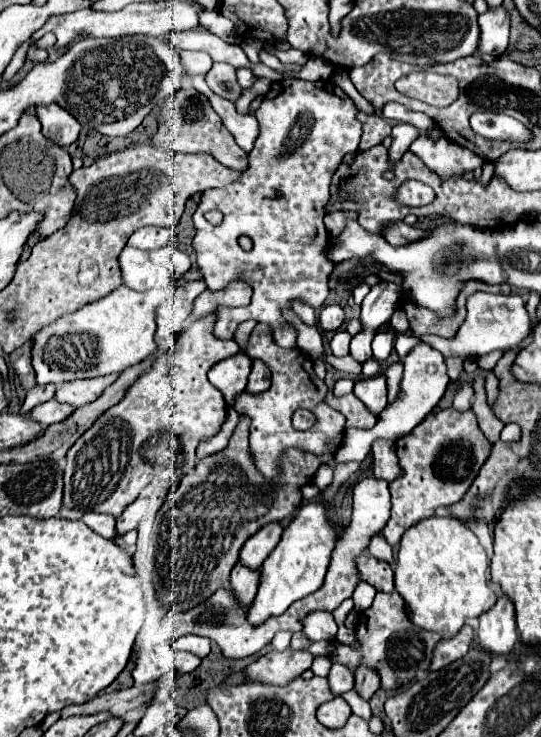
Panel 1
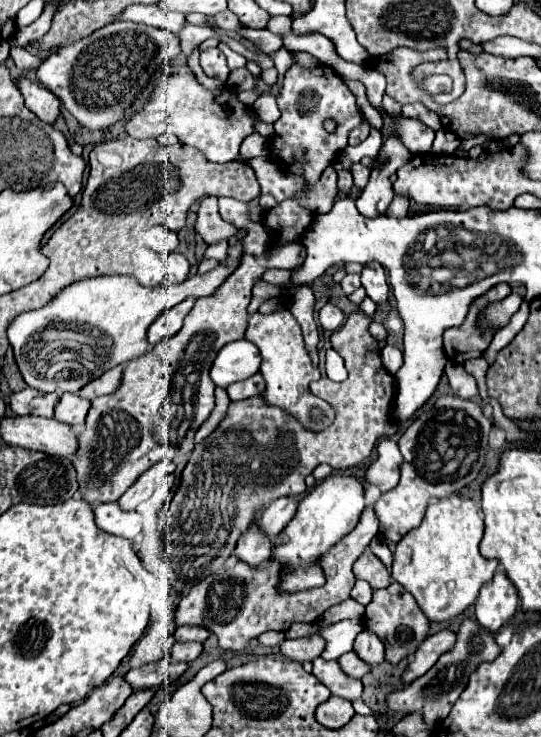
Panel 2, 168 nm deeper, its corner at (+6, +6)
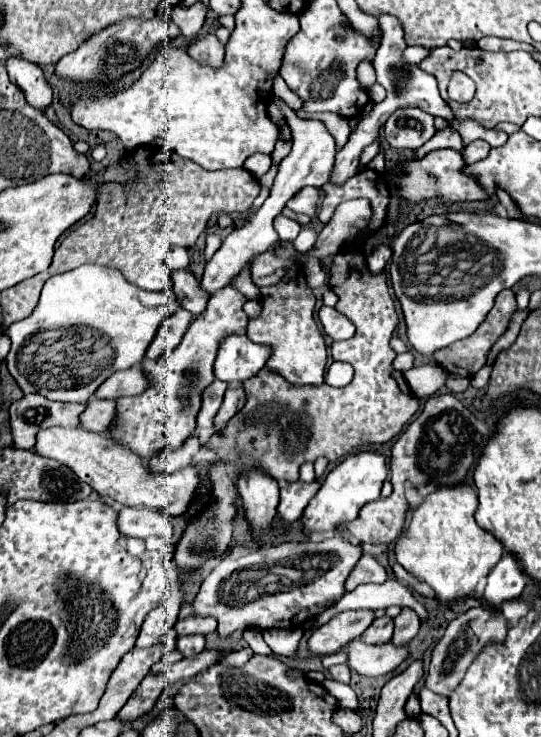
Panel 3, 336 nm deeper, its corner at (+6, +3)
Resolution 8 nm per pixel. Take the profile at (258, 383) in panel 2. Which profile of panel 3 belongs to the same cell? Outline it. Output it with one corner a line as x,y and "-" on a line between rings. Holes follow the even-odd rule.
241,386
237,388
227,388
225,392
225,400
217,412
217,420
213,420
213,428
217,434
223,432
223,428
227,426
227,422
245,406
245,390

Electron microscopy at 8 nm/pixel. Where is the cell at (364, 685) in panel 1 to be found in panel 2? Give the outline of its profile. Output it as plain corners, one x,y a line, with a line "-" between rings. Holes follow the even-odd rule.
363,629
359,635
357,635
357,639
355,639
355,647
353,647
353,651
361,657
361,659
365,659
365,663
369,663
369,667
375,667
375,665
379,665
379,663
383,663
383,643
379,641
379,637
377,635
373,635
371,631
367,631
367,629

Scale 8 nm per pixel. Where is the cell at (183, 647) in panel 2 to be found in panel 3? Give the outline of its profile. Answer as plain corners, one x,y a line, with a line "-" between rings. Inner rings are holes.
199,634
181,636
179,642
177,642
177,650
179,650
183,656
199,654
199,650
203,650
203,648
205,648
205,636
199,636

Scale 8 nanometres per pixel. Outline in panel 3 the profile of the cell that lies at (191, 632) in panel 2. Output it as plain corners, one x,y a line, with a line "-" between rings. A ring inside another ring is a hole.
189,614
187,618
181,618
175,624
175,630
177,630
179,636
189,636
189,634
203,634
203,636
207,636
215,628
217,628
215,618
203,618
203,616
197,616
197,614

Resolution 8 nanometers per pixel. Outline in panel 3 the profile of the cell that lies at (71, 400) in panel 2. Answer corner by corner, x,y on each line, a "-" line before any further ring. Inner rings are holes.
91,398
87,402
87,410
81,414
81,428
91,432
107,432
113,426
117,416
115,400
97,400

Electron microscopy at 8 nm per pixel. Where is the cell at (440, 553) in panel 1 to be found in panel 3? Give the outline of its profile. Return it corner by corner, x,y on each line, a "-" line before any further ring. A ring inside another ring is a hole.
443,486
429,494
417,510
413,510
409,534
397,542
397,562
407,572
429,584
437,592
441,606
473,592
479,578
487,576
503,558
503,546
499,546
499,542
495,542
495,538
491,538
491,534
475,522
475,510
477,490
473,486

